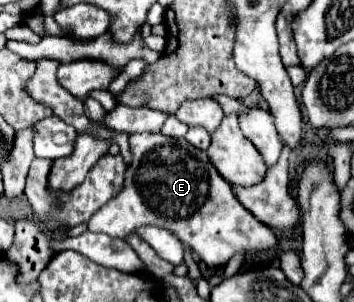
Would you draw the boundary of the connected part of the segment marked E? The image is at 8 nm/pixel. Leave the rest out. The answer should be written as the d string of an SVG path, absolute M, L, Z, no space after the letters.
M161 132L131 134L129 148L133 160L127 166L123 190L91 216L91 232L127 238L131 230L139 226L159 226L173 232L185 246L189 246L207 268L227 264L235 252L261 254L277 244L273 230L263 226L241 206L231 184L221 178L207 152L191 146L185 138L169 138Z

